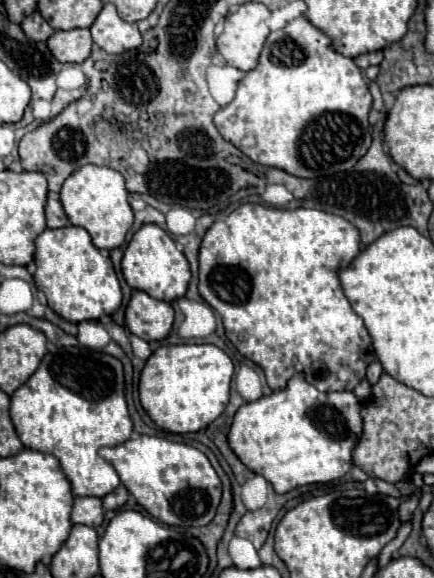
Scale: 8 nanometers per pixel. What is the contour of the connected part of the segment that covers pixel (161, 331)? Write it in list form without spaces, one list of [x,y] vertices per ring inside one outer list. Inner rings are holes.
[[[133,292],[127,310],[125,310],[125,324],[131,334],[153,342],[165,340],[173,328],[173,306],[169,302],[151,298],[147,292]]]

